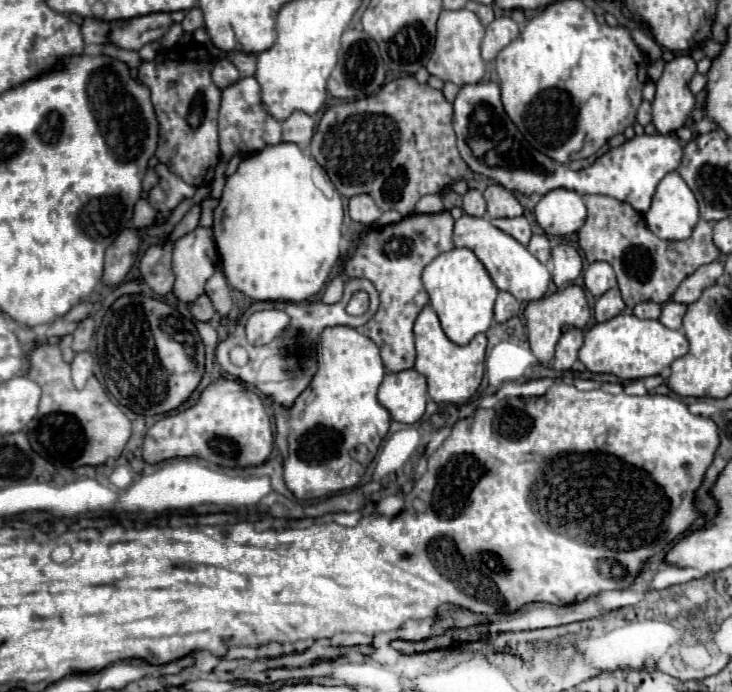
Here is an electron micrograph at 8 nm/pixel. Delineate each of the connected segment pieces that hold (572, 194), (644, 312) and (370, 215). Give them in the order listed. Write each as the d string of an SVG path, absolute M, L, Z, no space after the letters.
M554 189L540 199L534 215L548 235L572 235L586 221L586 205L576 191Z
M646 301L634 307L634 315L640 319L658 319L660 313L662 313L662 305L652 303L652 301Z
M368 195L352 197L350 205L348 205L348 211L350 211L352 221L358 221L358 223L362 223L366 227L374 225L382 215L382 211L376 207L376 203Z

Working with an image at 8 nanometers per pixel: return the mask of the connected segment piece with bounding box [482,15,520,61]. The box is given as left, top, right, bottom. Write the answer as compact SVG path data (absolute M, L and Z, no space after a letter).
M508 15L494 19L492 25L486 27L486 37L482 41L482 59L492 61L498 55L498 51L504 49L504 45L518 37L518 33L518 25Z

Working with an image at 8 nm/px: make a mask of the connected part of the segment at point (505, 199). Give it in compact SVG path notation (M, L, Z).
M488 185L484 191L484 199L488 205L488 215L492 219L496 219L496 217L520 217L524 211L520 201L510 191L506 191L502 185Z

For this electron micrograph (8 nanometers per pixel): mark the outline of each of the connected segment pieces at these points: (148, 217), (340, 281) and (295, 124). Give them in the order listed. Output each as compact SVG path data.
M140 199L138 203L136 203L136 209L134 209L134 227L140 227L140 225L150 225L152 223L152 219L154 219L154 215L156 215L156 211L150 207L150 203L146 201L146 199Z
M340 275L340 277L336 277L336 279L332 279L332 281L328 283L328 287L326 287L324 295L322 295L322 301L328 303L328 305L340 301L342 289L344 289L344 275Z
M302 111L292 113L282 123L282 141L296 143L300 145L300 149L306 149L310 145L312 135L314 135L314 119Z

